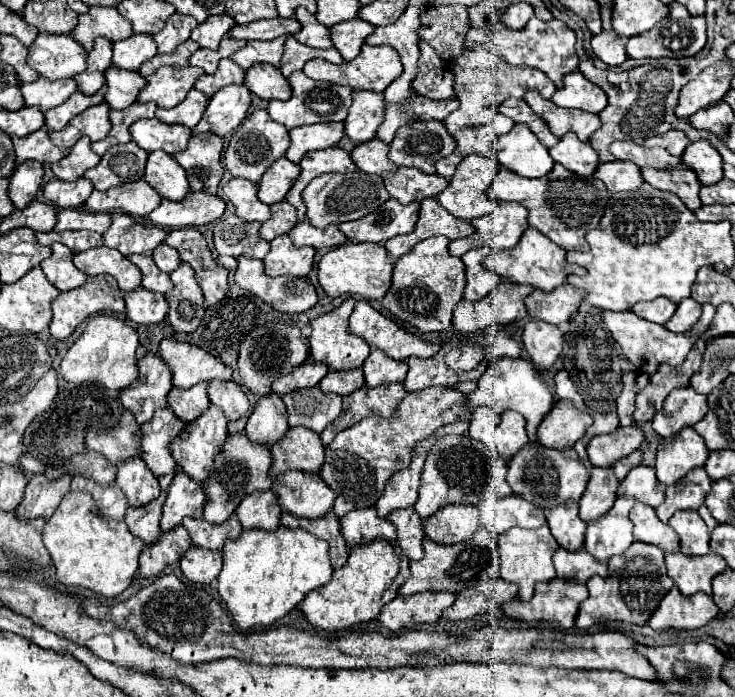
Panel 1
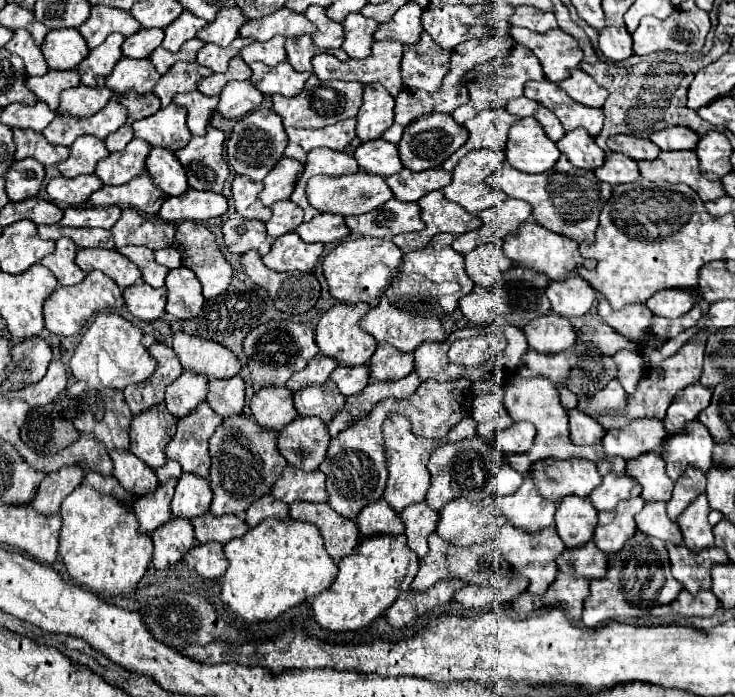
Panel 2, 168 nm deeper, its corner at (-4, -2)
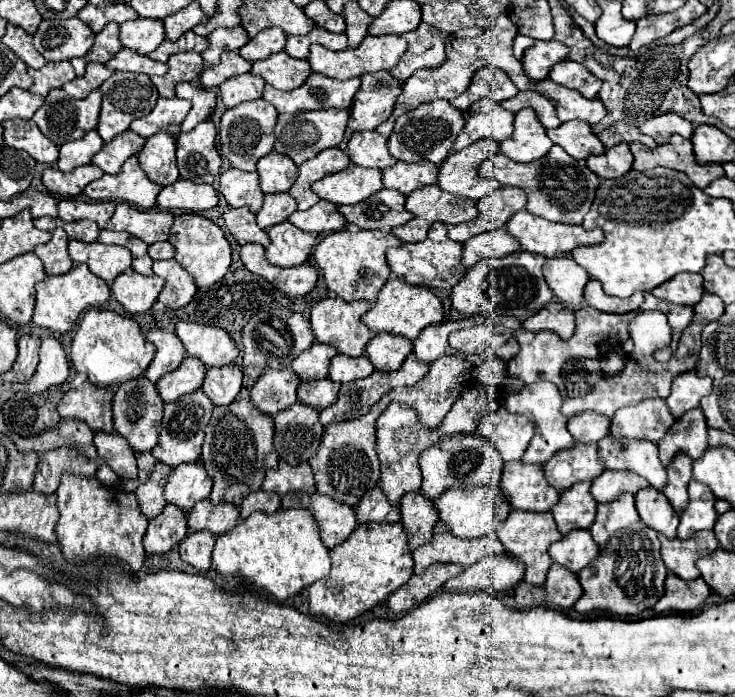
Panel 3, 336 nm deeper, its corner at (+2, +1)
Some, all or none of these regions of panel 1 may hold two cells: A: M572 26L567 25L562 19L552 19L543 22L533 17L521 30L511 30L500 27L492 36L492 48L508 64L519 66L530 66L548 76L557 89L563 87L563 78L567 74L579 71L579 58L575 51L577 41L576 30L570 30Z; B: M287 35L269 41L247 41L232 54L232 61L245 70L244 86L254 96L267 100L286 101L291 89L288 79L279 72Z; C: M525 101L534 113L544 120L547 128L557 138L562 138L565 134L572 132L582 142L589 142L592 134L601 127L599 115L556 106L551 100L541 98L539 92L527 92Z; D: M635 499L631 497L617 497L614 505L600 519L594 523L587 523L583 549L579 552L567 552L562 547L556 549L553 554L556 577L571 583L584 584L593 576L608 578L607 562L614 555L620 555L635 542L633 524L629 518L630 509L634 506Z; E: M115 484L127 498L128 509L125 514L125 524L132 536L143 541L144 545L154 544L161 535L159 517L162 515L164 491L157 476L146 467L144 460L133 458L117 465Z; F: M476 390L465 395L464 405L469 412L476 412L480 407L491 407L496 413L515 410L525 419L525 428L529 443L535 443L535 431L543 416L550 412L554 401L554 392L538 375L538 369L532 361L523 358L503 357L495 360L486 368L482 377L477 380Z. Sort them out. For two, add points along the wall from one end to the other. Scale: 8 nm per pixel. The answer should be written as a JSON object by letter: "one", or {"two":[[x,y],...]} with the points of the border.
{"A":"one","B":{"two":[[278,68],[270,63],[258,63],[245,70]]},"C":"one","D":{"two":[[583,549],[594,559],[606,565]]},"E":{"two":[[163,494],[161,493],[144,505],[129,507]]},"F":"one"}

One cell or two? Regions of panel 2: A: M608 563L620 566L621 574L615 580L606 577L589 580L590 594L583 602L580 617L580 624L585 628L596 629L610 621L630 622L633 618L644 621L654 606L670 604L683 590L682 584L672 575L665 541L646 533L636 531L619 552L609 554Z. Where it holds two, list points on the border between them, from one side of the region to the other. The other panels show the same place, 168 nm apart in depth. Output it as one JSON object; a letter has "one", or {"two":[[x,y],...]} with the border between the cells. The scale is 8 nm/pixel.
{"A":"one"}

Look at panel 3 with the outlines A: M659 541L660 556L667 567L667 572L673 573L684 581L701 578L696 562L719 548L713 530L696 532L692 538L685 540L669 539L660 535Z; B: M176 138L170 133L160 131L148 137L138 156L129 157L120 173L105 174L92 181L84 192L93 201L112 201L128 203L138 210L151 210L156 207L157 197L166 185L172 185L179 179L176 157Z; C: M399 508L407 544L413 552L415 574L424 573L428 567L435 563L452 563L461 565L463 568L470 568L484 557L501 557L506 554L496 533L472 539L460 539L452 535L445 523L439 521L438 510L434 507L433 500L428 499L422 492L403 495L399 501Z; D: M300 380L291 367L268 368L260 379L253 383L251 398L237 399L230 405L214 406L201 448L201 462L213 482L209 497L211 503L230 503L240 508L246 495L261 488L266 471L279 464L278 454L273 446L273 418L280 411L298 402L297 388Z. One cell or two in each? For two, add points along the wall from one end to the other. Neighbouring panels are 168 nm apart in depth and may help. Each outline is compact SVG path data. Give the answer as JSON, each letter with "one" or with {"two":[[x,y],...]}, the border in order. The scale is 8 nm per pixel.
{"A":"one","B":{"two":[[137,156],[139,166],[143,172],[162,188]]},"C":{"two":[[438,519],[433,525],[429,539],[412,551]]},"D":{"two":[[251,398],[251,402],[258,409],[273,417]]}}

